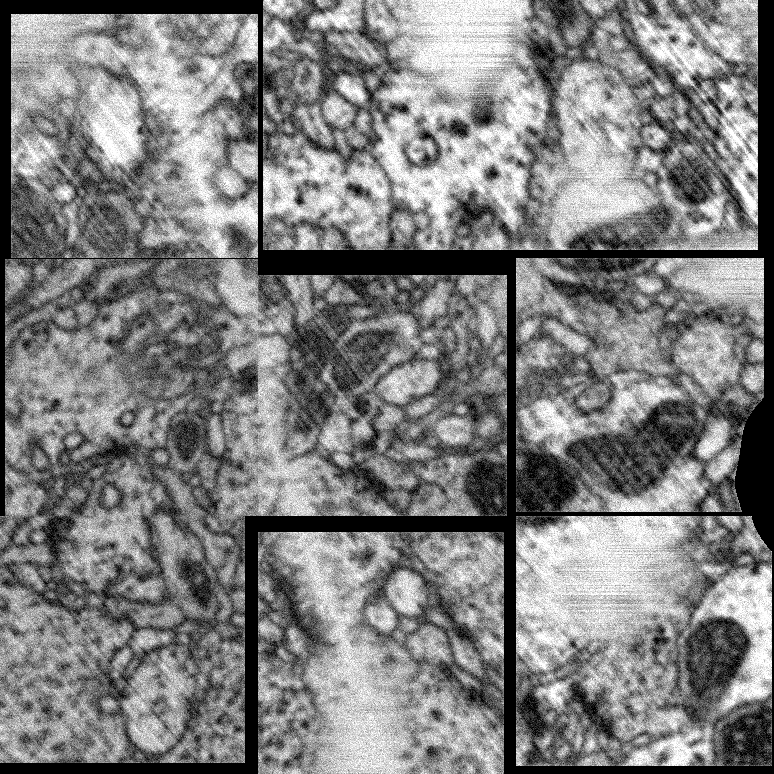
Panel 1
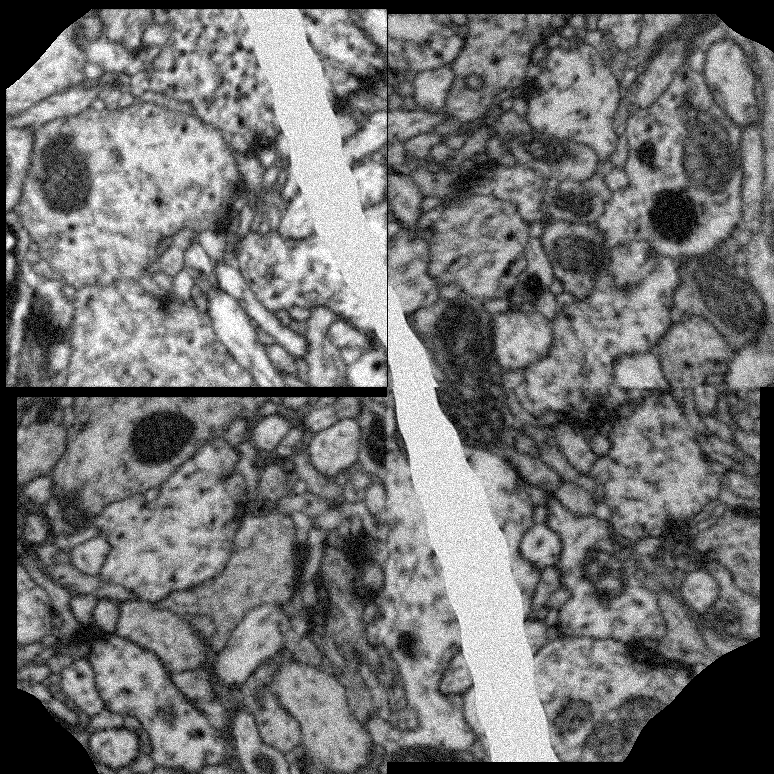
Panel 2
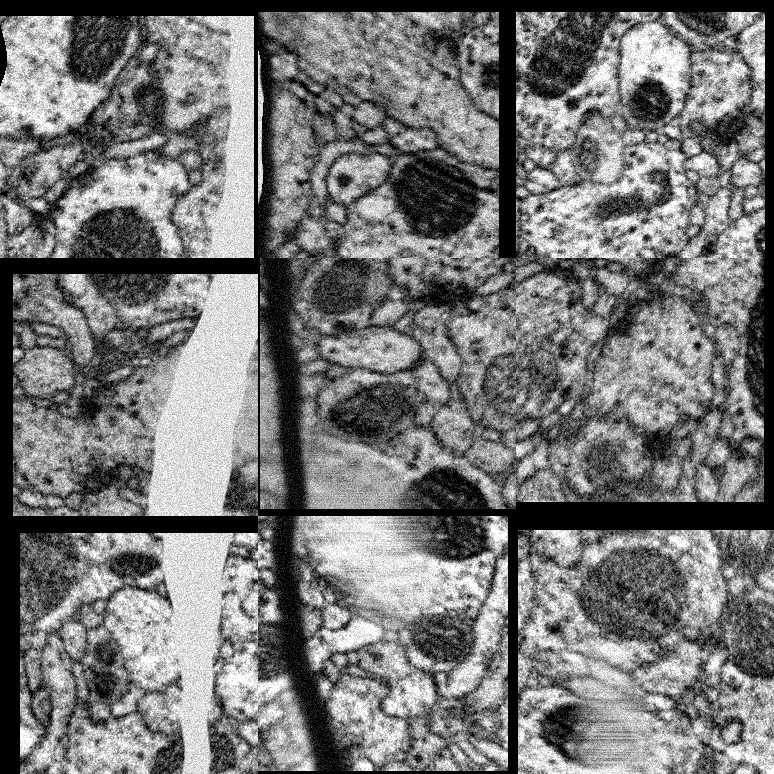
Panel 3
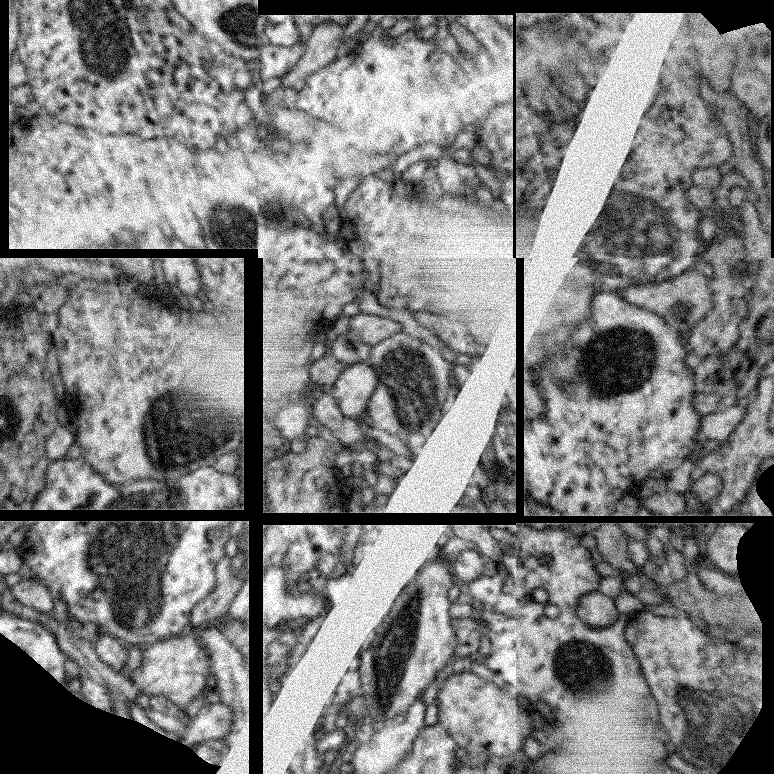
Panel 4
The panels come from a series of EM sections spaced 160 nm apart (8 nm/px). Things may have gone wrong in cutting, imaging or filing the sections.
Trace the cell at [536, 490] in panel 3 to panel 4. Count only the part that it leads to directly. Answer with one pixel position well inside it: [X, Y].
[682, 301]

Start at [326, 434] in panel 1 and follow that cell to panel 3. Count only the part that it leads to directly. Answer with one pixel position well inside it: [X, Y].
[433, 388]

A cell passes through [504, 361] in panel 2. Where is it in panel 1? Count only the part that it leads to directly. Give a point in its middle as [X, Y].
[268, 351]

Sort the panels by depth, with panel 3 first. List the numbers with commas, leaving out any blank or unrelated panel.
3, 4, 1, 2

